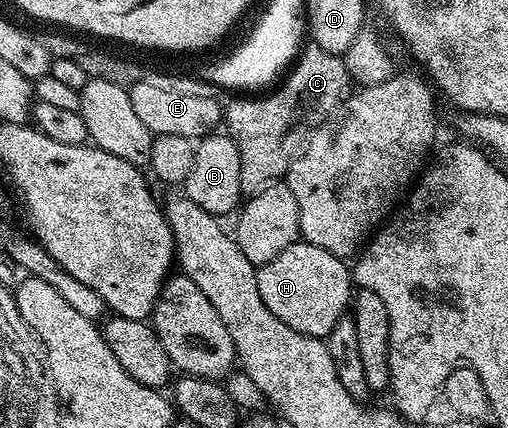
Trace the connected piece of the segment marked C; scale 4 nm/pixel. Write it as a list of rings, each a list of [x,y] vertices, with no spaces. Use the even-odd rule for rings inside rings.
[[[312,41],[306,42],[300,49],[300,54],[293,60],[287,74],[268,93],[253,93],[250,99],[233,99],[224,104],[223,127],[235,141],[235,149],[239,149],[239,177],[241,178],[241,194],[248,197],[257,191],[271,189],[271,185],[282,182],[293,162],[294,152],[285,151],[289,138],[296,131],[308,132],[332,119],[338,107],[351,94],[351,80],[342,56],[327,53],[327,49],[319,49]]]

